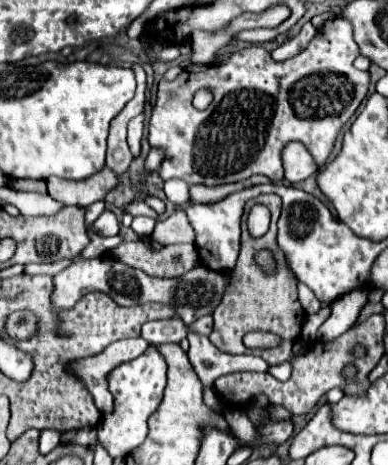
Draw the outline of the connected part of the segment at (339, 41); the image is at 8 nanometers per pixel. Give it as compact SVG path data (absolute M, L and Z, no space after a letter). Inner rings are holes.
M343 17L327 19L317 35L309 41L297 57L277 63L271 59L271 53L261 45L245 47L233 53L223 65L189 65L175 81L161 81L157 91L157 103L149 121L149 143L151 147L163 147L167 157L159 167L159 175L167 179L183 179L187 183L203 185L221 185L245 181L251 175L265 175L273 183L283 179L281 167L281 149L289 141L301 141L313 155L317 165L323 165L335 145L337 133L357 111L361 101L367 97L371 75L369 71L359 71L353 67L353 61L359 57L359 47L353 39L353 27ZM199 89L211 89L213 101L205 111L193 107L193 95Z

